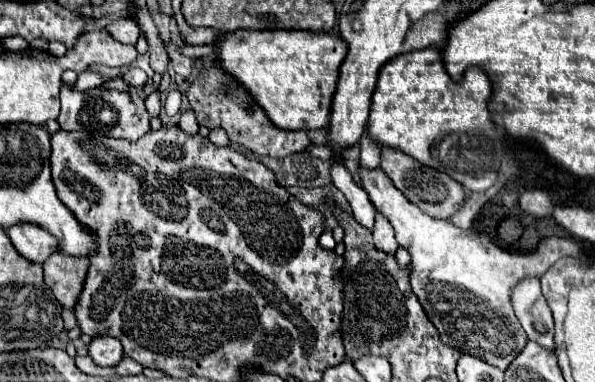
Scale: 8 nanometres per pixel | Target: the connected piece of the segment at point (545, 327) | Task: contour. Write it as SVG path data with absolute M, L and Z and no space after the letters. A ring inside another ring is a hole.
M527 278L513 290L513 310L531 342L553 350L553 316L541 294L539 278Z

